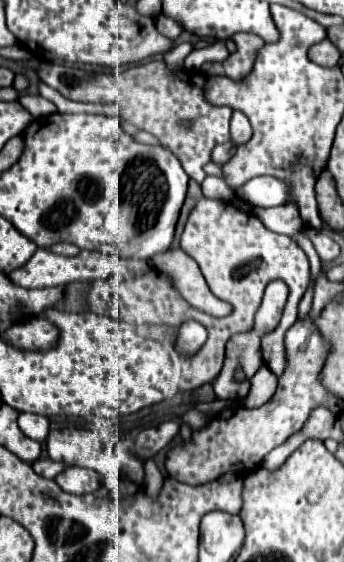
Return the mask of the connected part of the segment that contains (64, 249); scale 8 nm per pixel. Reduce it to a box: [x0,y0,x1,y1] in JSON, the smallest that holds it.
[47,242,81,256]

